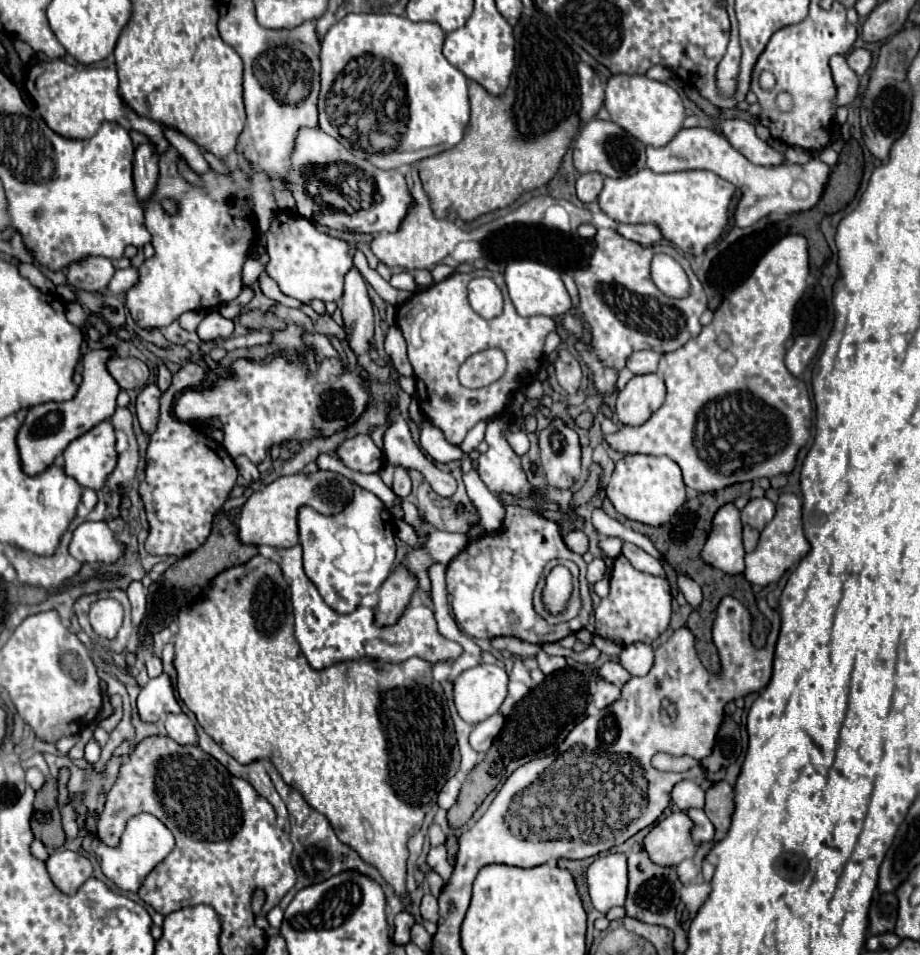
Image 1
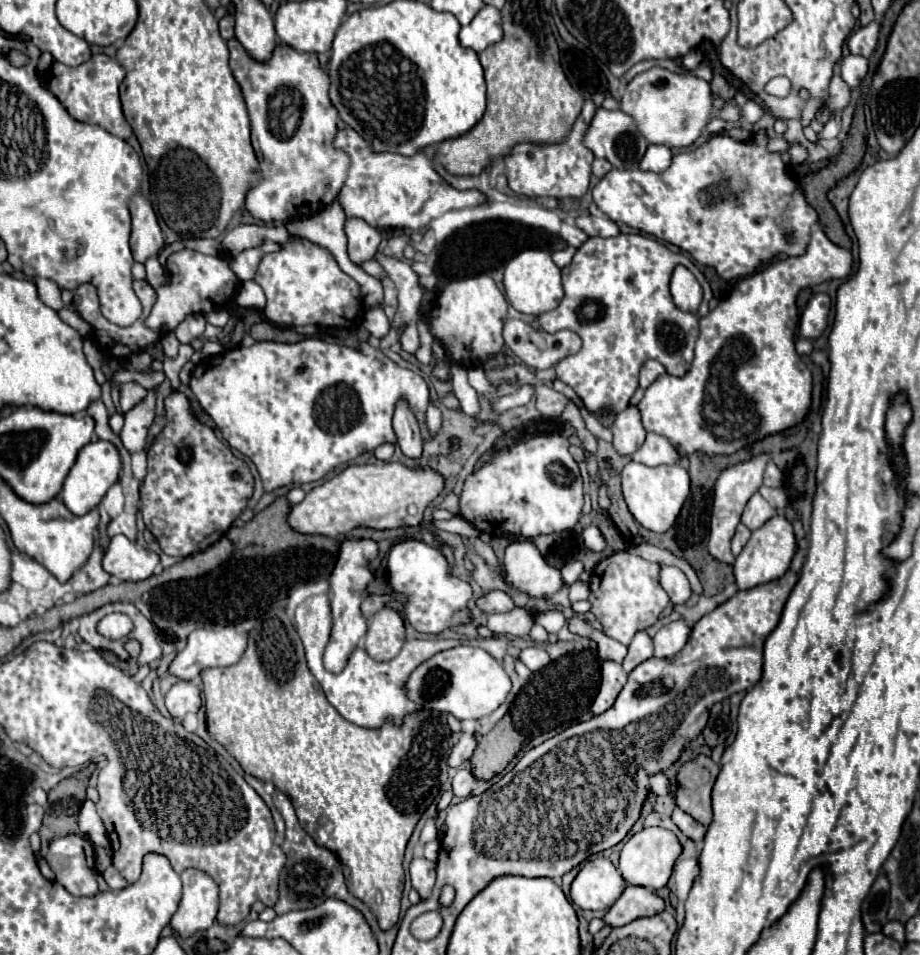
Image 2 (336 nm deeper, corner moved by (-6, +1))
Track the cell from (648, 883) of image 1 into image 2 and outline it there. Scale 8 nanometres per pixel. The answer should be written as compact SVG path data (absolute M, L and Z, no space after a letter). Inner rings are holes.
M627 886L625 892L605 914L605 924L623 926L635 918L649 918L651 914L661 914L665 910L665 900L657 896L655 890L645 886Z

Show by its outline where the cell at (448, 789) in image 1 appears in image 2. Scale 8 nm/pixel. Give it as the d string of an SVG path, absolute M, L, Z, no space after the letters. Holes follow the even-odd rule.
M459 768L457 774L453 776L453 794L461 796L461 798L467 798L467 796L471 796L475 784L477 784L477 780L473 778L471 770L469 768Z

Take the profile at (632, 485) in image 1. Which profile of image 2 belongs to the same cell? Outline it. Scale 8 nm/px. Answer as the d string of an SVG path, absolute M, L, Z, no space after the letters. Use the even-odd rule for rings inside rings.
M683 458L671 466L663 464L663 466L655 466L655 468L643 466L641 462L629 462L621 470L623 498L629 506L629 512L641 526L645 526L653 532L667 532L673 526L683 502L690 495L690 478L684 465L688 465L687 458Z

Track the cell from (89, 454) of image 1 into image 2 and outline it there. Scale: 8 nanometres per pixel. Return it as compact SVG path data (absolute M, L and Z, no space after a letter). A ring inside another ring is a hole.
M91 440L89 444L85 444L79 450L75 464L73 464L73 468L69 470L69 474L63 482L61 498L63 498L65 506L77 516L95 508L101 502L101 498L105 496L105 492L109 490L109 486L117 482L119 470L121 470L121 462L119 462L117 448L111 442L105 442L105 440Z

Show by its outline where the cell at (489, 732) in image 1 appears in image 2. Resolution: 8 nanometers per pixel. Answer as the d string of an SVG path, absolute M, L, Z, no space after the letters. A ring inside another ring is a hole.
M463 732L459 742L453 746L451 756L449 756L449 766L461 766L461 762L469 760L475 746L479 744L479 736L475 736L475 732Z

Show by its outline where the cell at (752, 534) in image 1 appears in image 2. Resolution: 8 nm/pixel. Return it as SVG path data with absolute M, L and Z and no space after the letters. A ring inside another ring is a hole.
M739 524L737 526L737 532L733 536L733 542L731 542L731 550L733 550L735 556L743 550L743 546L749 542L749 538L751 538L751 530L745 524Z

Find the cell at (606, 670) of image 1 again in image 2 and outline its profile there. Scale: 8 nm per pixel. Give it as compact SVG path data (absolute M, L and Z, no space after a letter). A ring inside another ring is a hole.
M637 632L629 644L629 652L627 658L623 660L623 668L625 672L631 672L635 666L639 666L649 658L653 658L653 642L647 636L647 632Z

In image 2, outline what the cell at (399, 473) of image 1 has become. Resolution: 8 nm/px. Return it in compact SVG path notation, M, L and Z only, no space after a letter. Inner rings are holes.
M405 402L397 404L395 416L393 416L393 430L397 434L397 444L403 450L403 454L407 458L421 458L423 454L423 440L419 434L419 426L415 416L411 414L411 410L407 408Z

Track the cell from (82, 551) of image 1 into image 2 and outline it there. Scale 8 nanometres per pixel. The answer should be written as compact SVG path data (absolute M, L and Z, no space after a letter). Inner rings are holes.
M123 534L113 536L109 546L105 548L105 554L103 554L103 570L119 580L145 580L155 572L157 566L159 566L159 556L155 552L137 546L135 542L131 542Z

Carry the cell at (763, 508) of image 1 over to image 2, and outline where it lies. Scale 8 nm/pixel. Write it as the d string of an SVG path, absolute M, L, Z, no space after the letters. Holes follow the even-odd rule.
M757 492L751 496L751 500L747 502L745 510L743 510L743 516L741 516L741 522L749 528L749 530L757 530L761 528L769 518L773 518L777 512L775 508Z

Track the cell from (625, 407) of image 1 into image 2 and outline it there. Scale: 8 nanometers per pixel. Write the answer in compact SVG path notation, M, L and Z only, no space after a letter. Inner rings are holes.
M627 406L623 412L617 414L613 426L613 446L621 454L633 454L645 440L645 428L641 422L641 414L637 406Z

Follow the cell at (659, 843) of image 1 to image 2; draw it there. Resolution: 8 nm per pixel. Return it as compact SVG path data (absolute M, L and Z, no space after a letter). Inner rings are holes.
M643 828L641 832L633 834L631 840L623 846L621 856L619 856L619 870L627 884L659 890L669 882L673 864L681 852L683 852L683 846L679 838L675 836L675 832L667 828Z

